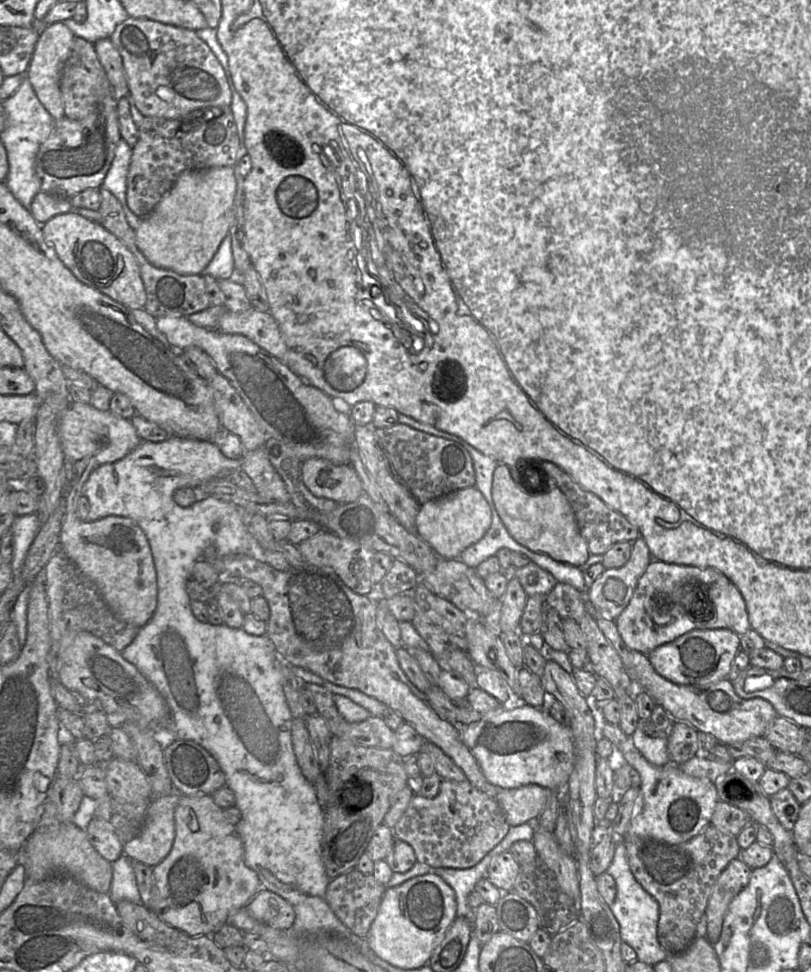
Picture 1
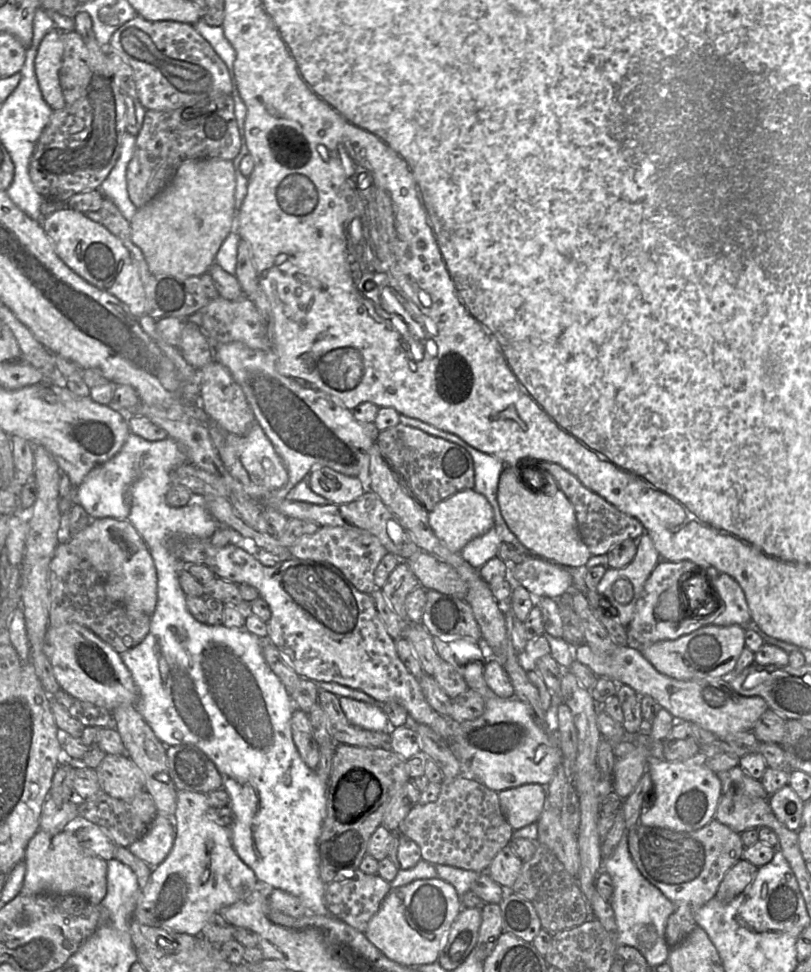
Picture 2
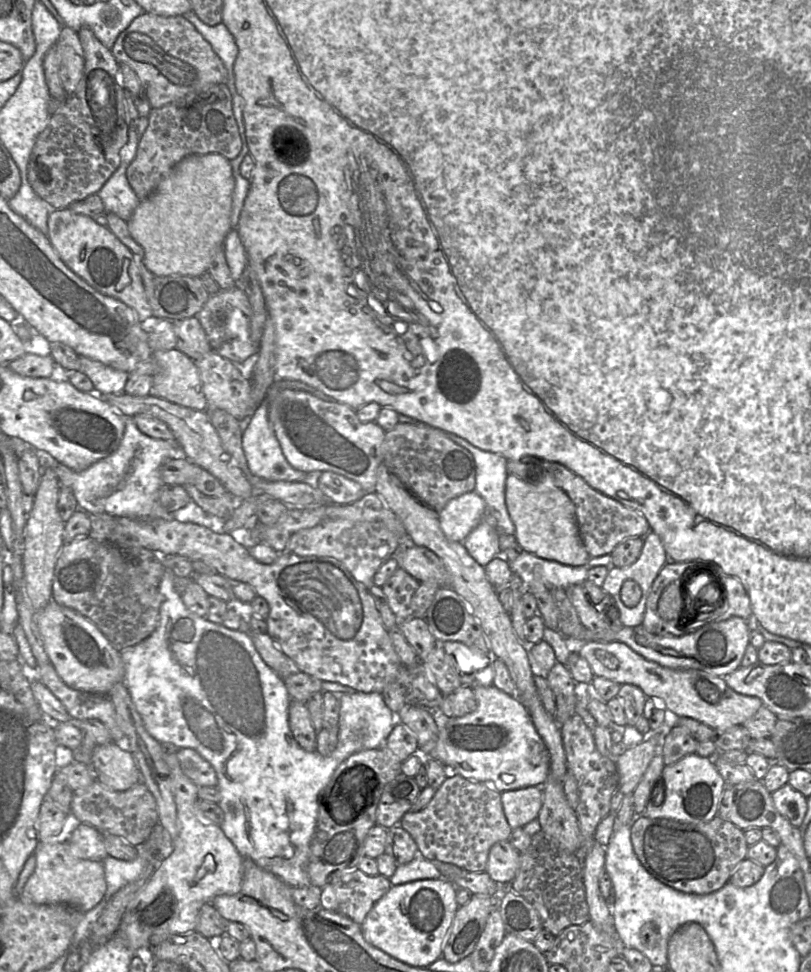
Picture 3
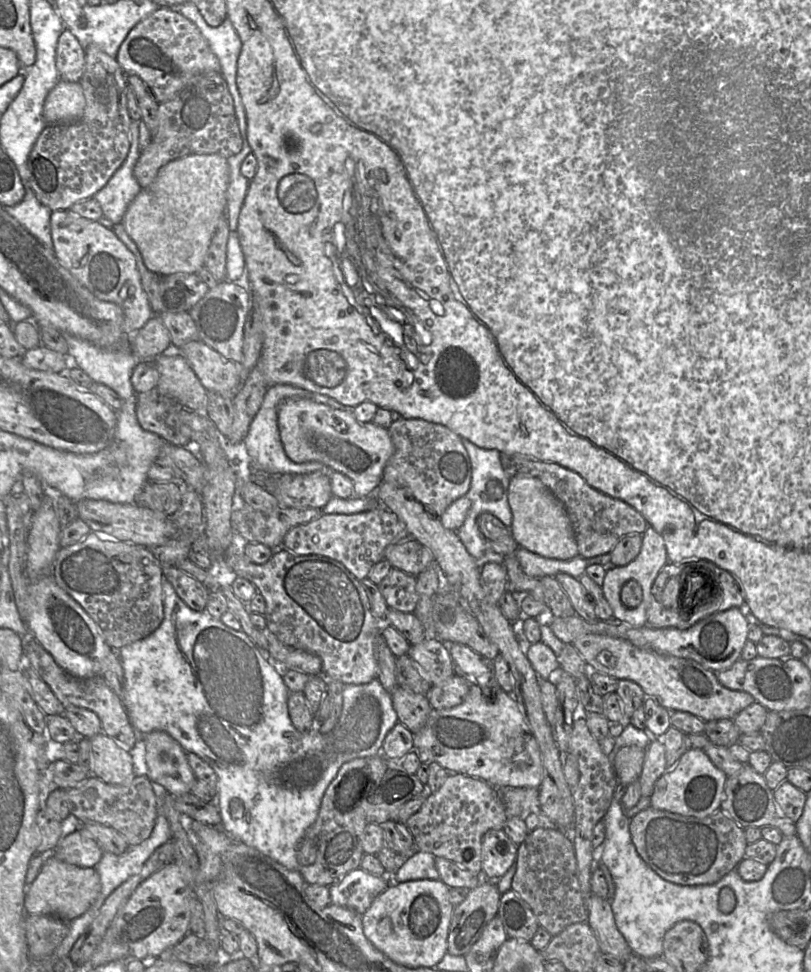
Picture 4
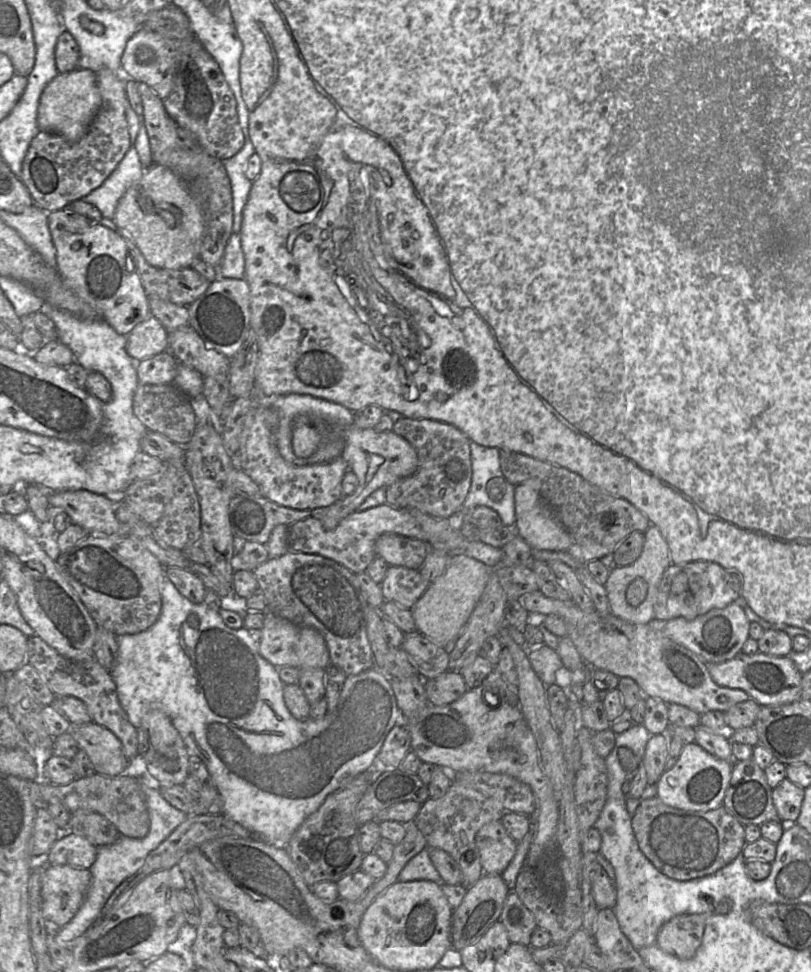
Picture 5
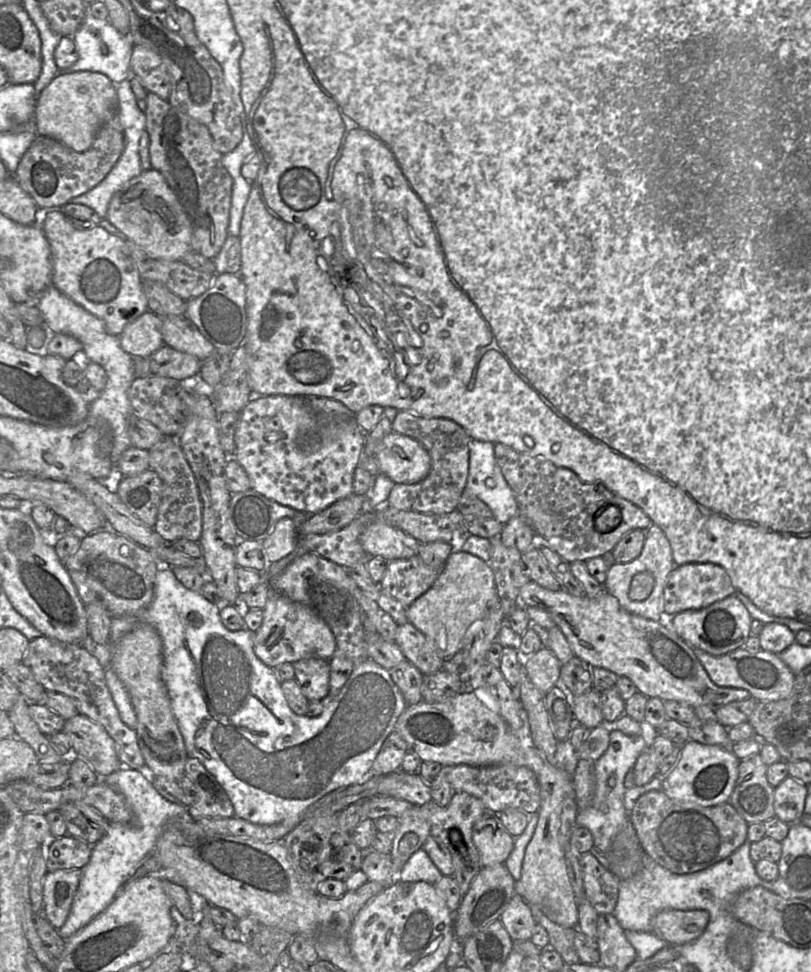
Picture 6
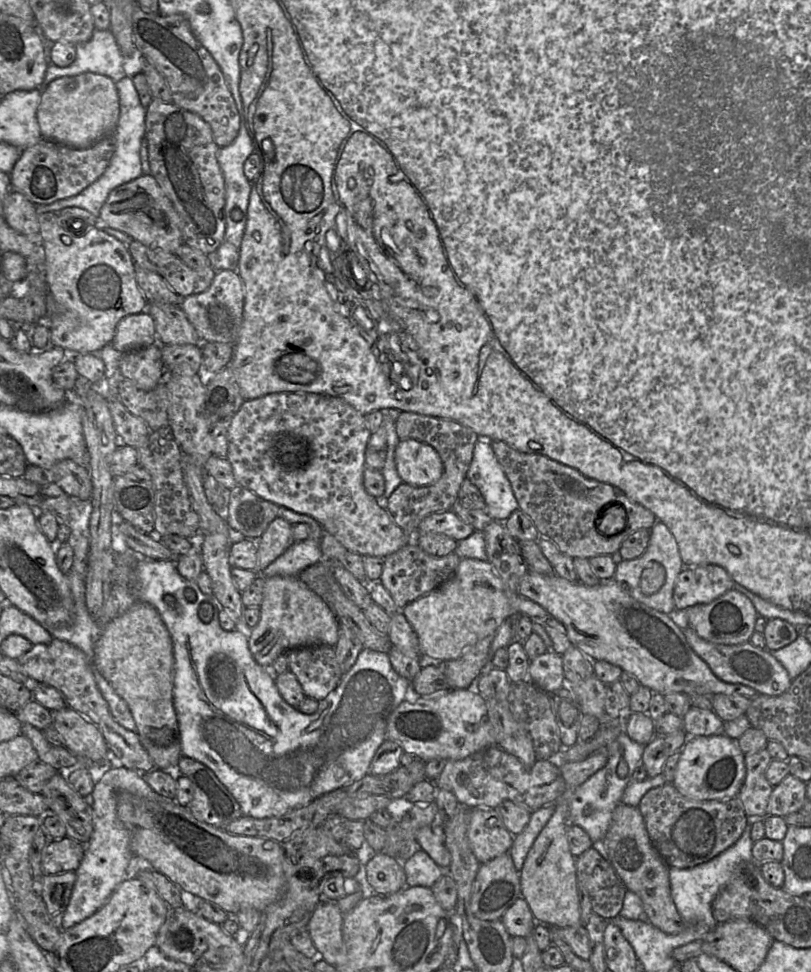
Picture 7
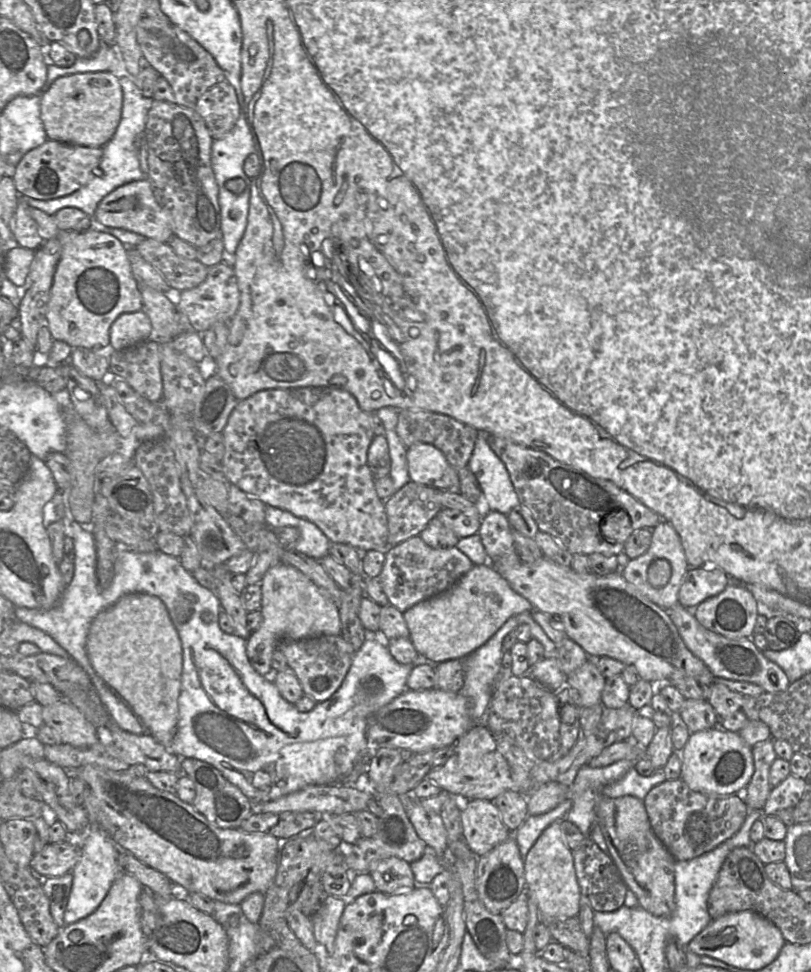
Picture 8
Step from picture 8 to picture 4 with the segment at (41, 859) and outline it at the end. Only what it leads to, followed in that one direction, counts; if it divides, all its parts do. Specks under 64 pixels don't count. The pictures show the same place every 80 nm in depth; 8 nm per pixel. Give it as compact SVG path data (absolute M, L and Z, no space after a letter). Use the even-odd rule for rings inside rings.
M82 828L62 837L50 853L57 859L80 867L95 867L104 851Z

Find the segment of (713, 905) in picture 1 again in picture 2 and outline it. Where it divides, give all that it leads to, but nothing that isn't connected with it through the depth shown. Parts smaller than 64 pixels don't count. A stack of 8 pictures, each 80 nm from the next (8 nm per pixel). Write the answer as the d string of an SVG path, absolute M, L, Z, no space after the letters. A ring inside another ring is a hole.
M740 859L725 874L714 897L725 904L731 902L753 882L757 869L750 862Z

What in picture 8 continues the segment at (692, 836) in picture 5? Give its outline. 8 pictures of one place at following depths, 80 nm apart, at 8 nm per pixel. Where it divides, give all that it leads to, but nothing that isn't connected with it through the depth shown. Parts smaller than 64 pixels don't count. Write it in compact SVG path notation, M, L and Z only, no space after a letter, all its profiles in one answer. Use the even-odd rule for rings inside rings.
M681 779L666 780L653 787L643 802L653 833L676 862L699 857L732 837L749 811L741 793L717 795L693 791Z

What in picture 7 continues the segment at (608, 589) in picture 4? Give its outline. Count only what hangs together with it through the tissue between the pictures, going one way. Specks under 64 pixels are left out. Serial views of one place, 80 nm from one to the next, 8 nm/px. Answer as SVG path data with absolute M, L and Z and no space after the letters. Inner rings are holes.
M656 521L650 529L646 551L638 558L618 563L613 579L627 590L635 600L674 617L676 613L673 591L677 577L683 568L684 565L675 537L664 523Z

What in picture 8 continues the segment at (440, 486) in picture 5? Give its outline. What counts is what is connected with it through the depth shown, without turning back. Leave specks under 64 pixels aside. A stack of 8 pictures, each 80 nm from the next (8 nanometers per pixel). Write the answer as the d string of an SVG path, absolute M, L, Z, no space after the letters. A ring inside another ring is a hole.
M403 409L399 411L396 432L407 448L416 443L434 445L444 454L449 464L458 471L468 467L467 464L472 456L478 432L480 431L444 414ZM409 481L383 501L388 519L389 546L420 534L443 509L443 491Z

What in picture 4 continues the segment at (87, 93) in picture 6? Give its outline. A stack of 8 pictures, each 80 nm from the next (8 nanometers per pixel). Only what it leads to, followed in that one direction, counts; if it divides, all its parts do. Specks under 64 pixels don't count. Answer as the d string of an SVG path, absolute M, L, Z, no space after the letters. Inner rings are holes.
M60 79L44 102L43 118L46 125L76 122L83 114L85 103L80 82Z

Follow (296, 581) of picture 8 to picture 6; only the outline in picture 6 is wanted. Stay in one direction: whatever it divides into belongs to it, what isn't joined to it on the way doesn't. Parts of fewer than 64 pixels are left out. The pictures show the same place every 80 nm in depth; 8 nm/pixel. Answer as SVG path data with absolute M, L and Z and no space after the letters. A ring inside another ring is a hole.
M270 588L270 595L262 611L262 624L254 632L254 652L267 666L275 668L284 662L293 663L309 657L332 658L336 650L333 632L310 607L292 601Z

